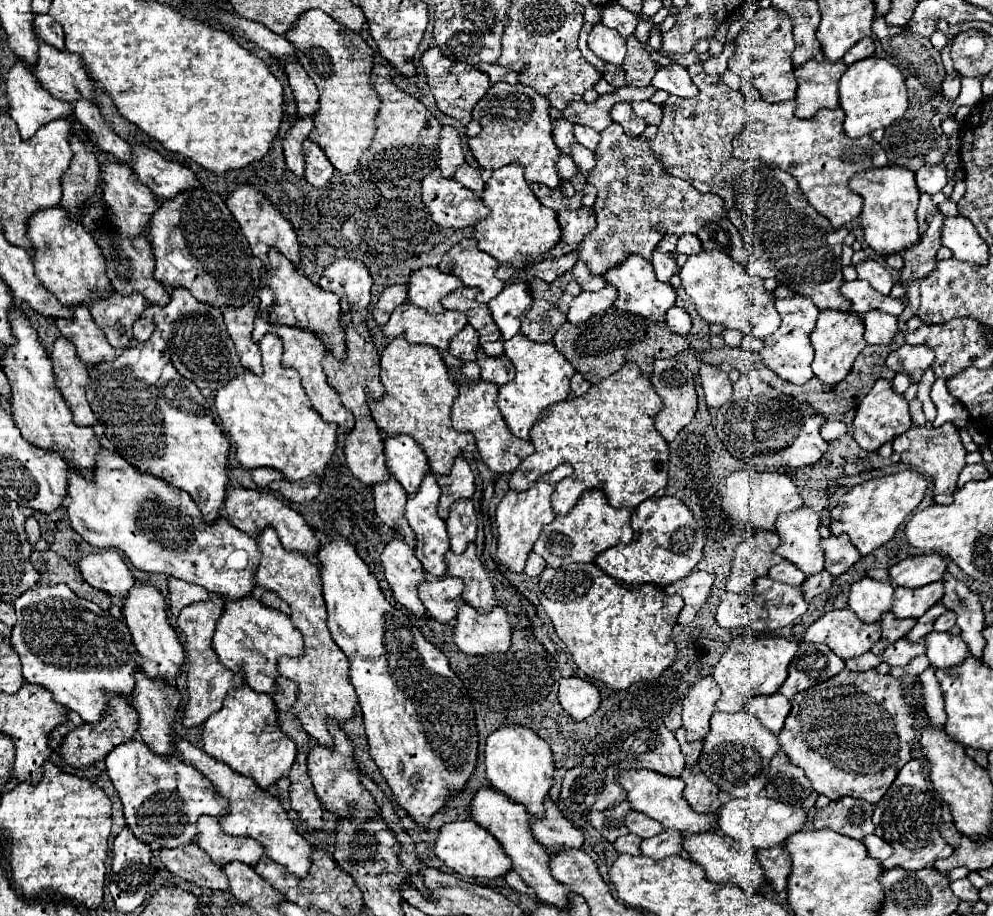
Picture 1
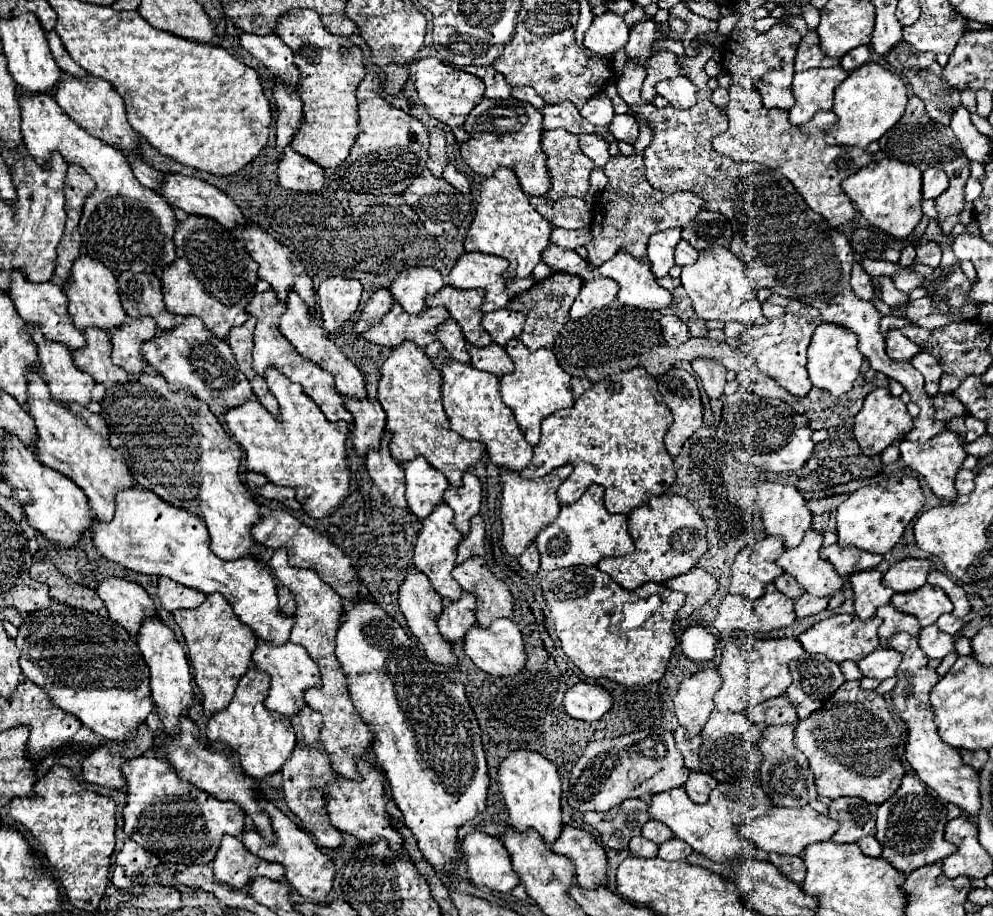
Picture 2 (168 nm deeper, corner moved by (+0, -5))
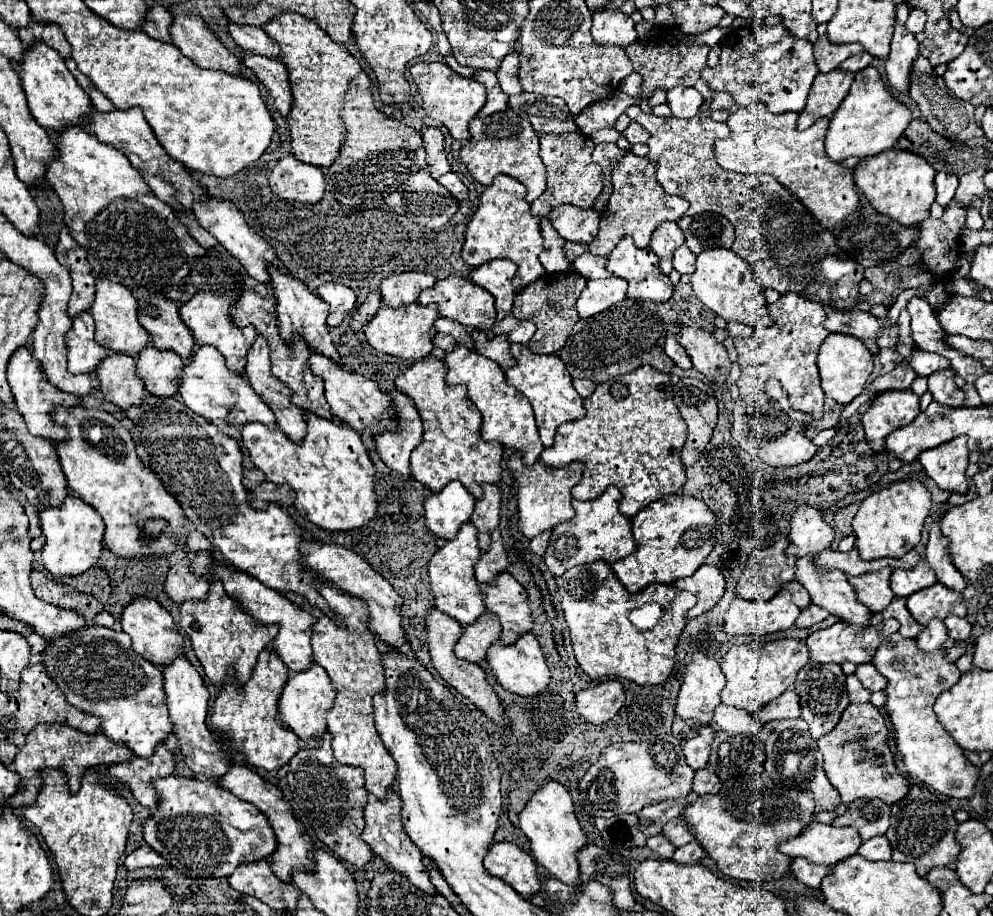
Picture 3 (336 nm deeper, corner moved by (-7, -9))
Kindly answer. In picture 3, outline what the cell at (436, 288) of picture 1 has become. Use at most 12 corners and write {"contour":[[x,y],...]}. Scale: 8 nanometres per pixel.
{"contour":[[402,272],[382,280],[380,292],[388,306],[418,302],[432,288],[428,272]]}

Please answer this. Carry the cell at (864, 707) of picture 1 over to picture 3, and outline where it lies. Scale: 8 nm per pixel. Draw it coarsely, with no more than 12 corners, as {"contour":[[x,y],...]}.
{"contour":[[850,704],[818,740],[842,804],[908,794],[882,712]]}

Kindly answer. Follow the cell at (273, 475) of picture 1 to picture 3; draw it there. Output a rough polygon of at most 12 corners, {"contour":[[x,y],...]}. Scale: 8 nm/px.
{"contour":[[258,468],[244,470],[244,484],[254,490],[264,482]]}

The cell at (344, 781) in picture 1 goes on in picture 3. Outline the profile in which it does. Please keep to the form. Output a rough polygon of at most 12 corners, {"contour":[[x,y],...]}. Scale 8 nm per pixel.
{"contour":[[400,796],[366,802],[360,838],[416,888],[436,892],[400,822]]}

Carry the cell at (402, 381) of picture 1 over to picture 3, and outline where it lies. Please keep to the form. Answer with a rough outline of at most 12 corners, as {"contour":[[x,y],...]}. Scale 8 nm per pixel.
{"contour":[[424,356],[396,378],[424,424],[410,472],[474,498],[502,476],[502,444],[446,366]]}

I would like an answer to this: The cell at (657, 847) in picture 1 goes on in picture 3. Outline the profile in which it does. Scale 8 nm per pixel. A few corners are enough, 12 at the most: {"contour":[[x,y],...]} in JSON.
{"contour":[[698,842],[676,848],[672,860],[696,864],[704,854]]}

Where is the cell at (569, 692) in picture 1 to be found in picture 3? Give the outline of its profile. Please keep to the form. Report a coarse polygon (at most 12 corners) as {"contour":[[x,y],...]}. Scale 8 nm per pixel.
{"contour":[[616,680],[576,694],[576,712],[590,724],[612,720],[624,706]]}

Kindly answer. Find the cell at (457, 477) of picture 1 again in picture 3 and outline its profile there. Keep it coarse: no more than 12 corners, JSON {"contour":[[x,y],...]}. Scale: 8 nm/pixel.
{"contour":[[484,484],[476,500],[472,524],[478,528],[478,548],[490,544],[498,526],[500,490]]}

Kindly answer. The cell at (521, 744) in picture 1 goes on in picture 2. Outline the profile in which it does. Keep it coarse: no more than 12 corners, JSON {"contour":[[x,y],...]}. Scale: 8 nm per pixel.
{"contour":[[539,752],[501,762],[511,826],[547,844],[563,830],[561,780]]}

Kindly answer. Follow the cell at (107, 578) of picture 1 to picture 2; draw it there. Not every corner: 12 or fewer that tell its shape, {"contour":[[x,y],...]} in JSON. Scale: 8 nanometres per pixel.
{"contour":[[107,578],[97,588],[109,618],[133,636],[157,618],[135,582]]}

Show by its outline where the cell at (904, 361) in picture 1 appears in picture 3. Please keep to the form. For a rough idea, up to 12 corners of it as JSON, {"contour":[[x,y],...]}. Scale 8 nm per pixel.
{"contour":[[954,370],[928,376],[928,392],[946,406],[962,406],[964,392],[954,384]]}

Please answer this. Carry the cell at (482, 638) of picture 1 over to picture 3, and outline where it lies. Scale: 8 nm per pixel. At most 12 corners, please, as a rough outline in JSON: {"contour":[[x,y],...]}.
{"contour":[[532,632],[492,644],[486,662],[510,692],[534,696],[550,670]]}

